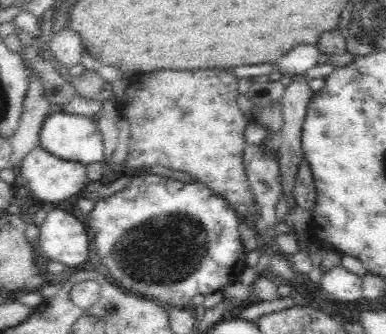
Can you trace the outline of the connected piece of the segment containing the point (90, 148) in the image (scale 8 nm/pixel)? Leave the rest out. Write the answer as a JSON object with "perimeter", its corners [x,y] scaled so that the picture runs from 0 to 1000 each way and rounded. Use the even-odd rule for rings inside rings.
{"perimeter":[[[140,323],[106,371],[98,440],[161,479],[184,479],[220,497],[241,485],[277,485],[269,467],[267,410],[236,362],[236,350],[153,335]]]}

